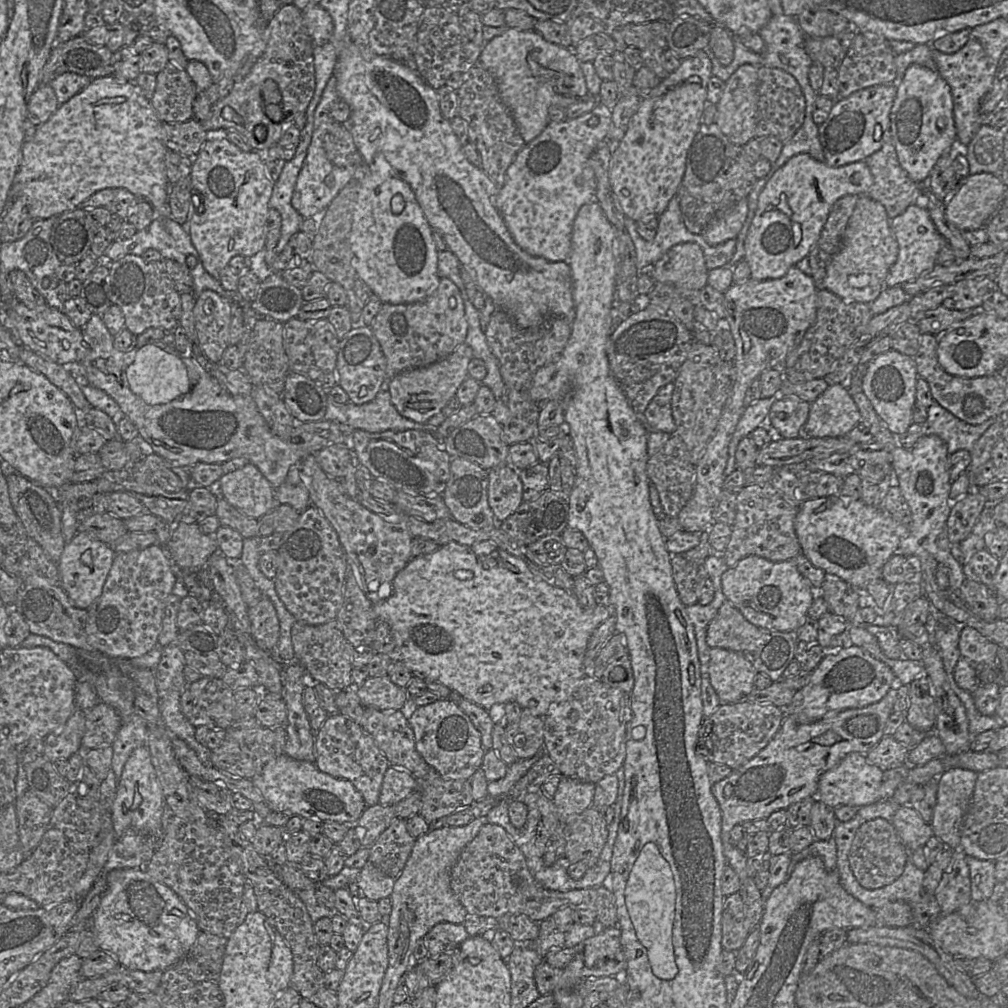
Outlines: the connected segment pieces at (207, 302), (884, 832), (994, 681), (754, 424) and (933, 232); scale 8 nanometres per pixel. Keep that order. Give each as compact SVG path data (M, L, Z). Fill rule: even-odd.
M204 290L193 308L195 328L206 357L218 364L229 346L231 303L213 290Z
M876 818L862 824L851 844L848 855L850 868L861 886L874 890L897 880L904 871L908 852L898 837L893 824L883 818Z
M964 625L959 635L960 657L975 669L978 686L971 693L976 709L983 715L994 716L999 705L1004 678L996 660L998 645L975 628Z
M780 390L773 396L768 398L760 398L757 401L747 405L744 408L735 431L732 435L732 439L728 447L728 460L726 468L724 470L724 476L728 476L734 470L736 470L736 449L743 437L749 436L757 427L765 427L765 424L769 420L769 412L771 406L780 397Z
M919 204L910 205L902 214L890 219L890 228L899 246L897 260L886 278L886 287L891 288L913 281L931 270L937 263L939 251L947 241L936 229L928 210Z

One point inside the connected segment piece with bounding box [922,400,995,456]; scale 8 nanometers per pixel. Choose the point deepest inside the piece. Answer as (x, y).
(957, 434)

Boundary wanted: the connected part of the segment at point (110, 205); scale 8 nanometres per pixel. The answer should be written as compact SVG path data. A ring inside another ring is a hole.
M106 188L93 194L79 208L90 209L103 207L122 220L126 220L131 209L138 203L138 198L124 188Z

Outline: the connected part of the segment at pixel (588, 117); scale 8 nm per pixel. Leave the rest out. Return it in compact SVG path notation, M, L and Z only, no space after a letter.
M599 102L591 111L578 118L565 119L563 121L549 121L541 134L530 143L525 144L525 146L517 153L514 161L506 171L505 183L502 187L499 187L498 193L494 198L494 203L516 244L528 254L536 257L542 257L552 262L568 260L572 248L572 232L576 215L580 207L582 207L584 204L595 201L596 199L596 177L594 169L590 164L591 155L596 149L597 145L606 139L611 125L612 110Z

